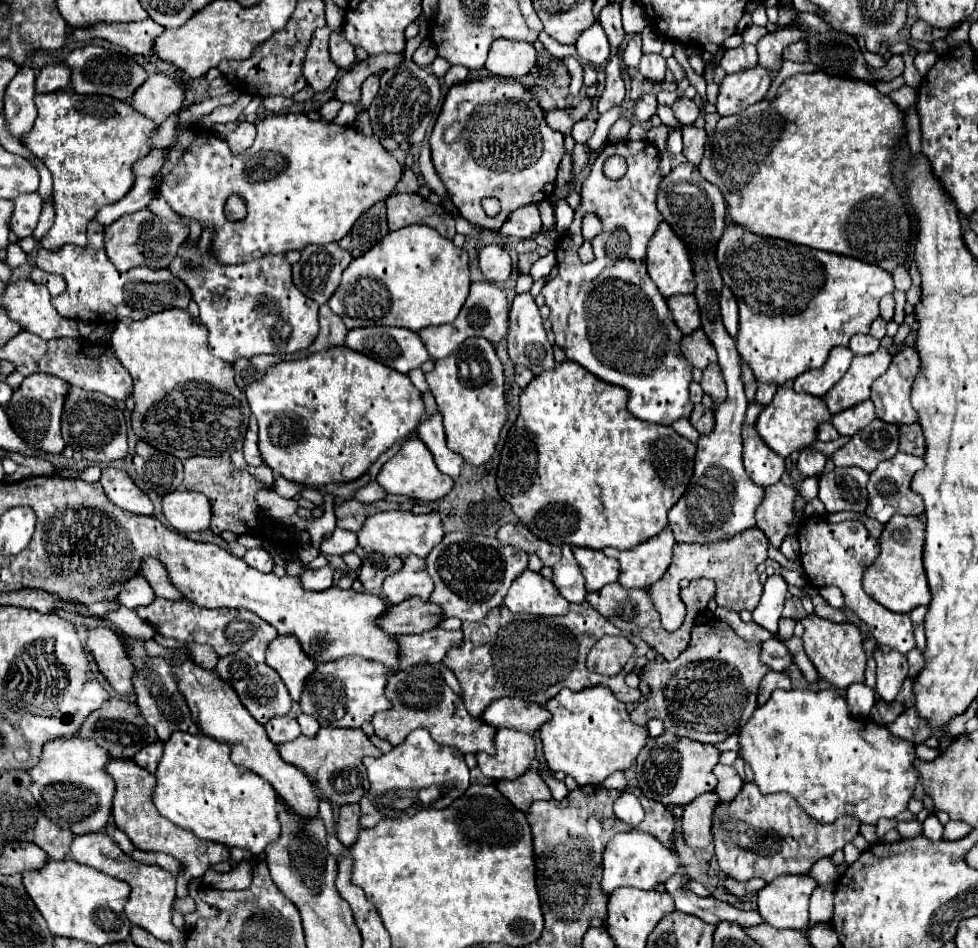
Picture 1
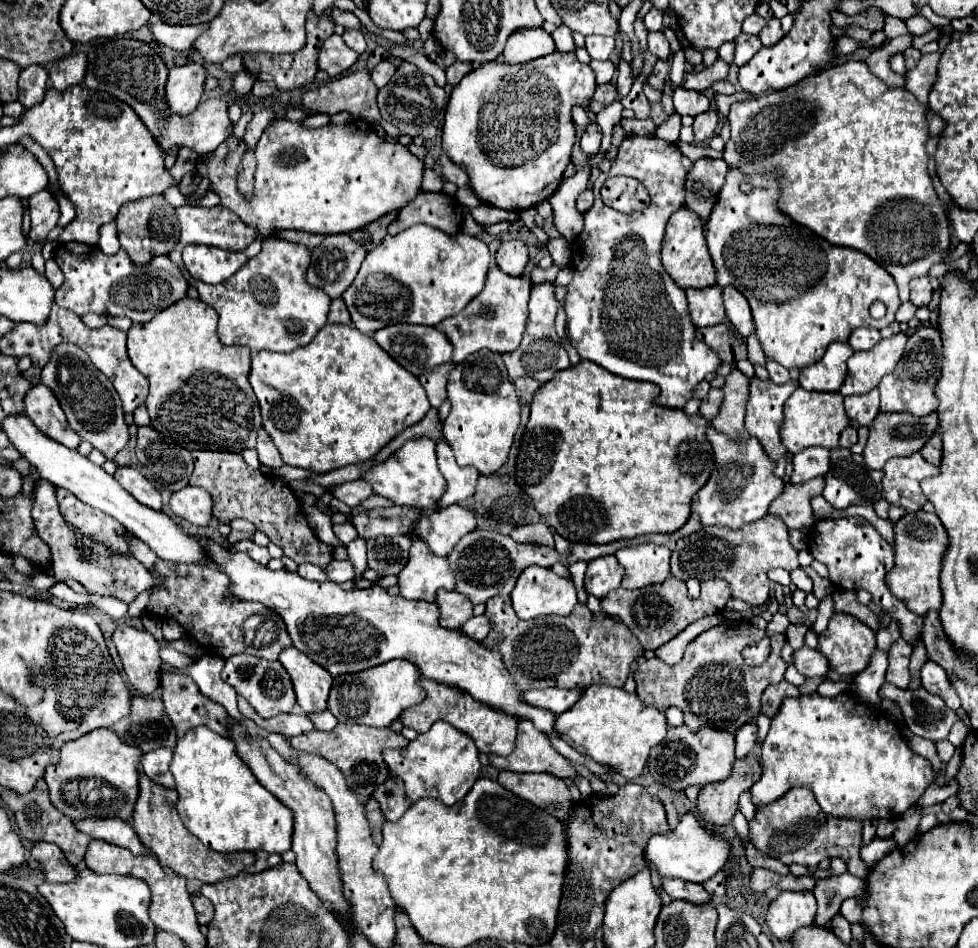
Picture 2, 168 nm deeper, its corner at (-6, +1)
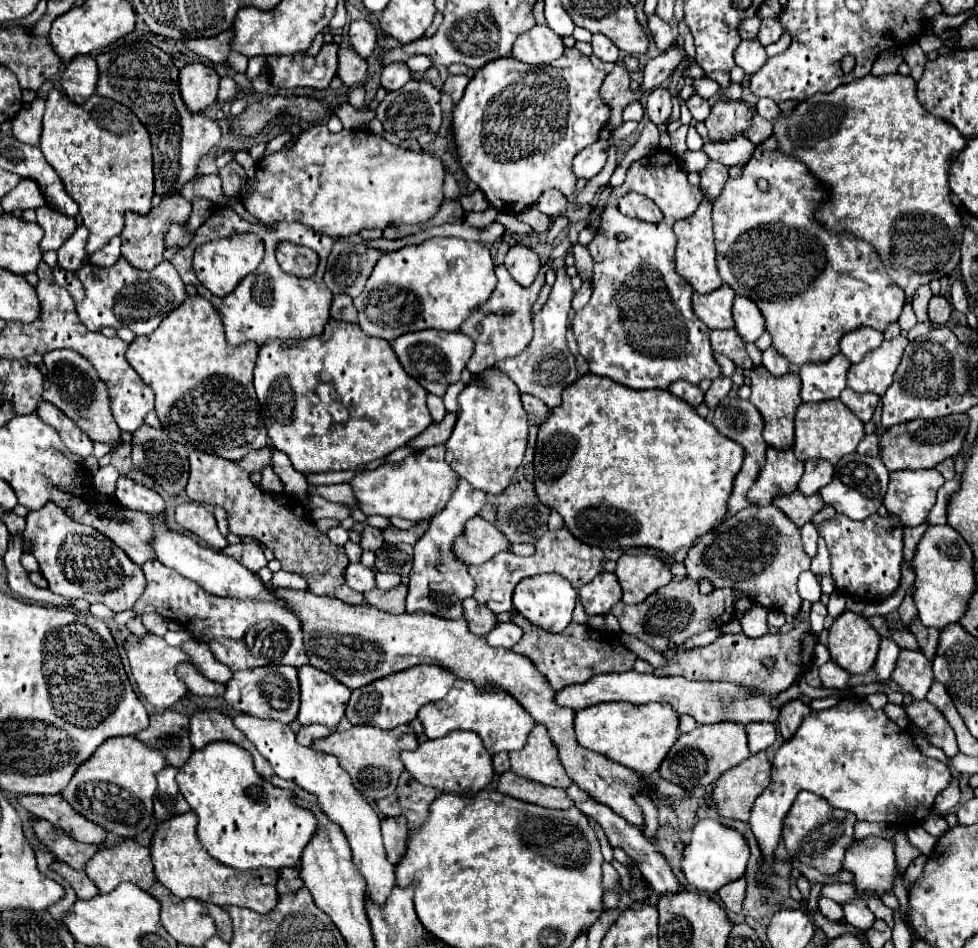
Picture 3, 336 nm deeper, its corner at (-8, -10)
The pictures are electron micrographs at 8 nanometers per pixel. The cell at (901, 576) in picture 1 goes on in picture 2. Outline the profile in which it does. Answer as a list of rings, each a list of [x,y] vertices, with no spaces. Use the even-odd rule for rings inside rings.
[[[924,510],[906,514],[894,524],[894,554],[896,564],[886,576],[886,584],[890,592],[900,598],[910,612],[924,616],[930,610],[938,610],[942,604],[940,592],[940,560],[948,546],[946,530],[936,514],[928,514]]]

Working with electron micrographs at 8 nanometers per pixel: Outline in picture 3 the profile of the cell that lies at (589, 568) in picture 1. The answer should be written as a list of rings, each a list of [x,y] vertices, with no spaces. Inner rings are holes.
[[[614,573],[598,575],[590,583],[586,583],[586,587],[580,587],[578,599],[588,617],[604,615],[622,599],[620,583]]]

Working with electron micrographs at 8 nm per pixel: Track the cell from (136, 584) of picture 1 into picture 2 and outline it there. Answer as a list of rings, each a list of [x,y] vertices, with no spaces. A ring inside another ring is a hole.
[[[40,480],[36,484],[36,498],[34,498],[34,506],[32,506],[32,522],[34,522],[34,532],[50,546],[52,552],[52,562],[54,562],[54,570],[56,570],[56,580],[78,580],[80,584],[84,584],[90,592],[100,594],[100,596],[114,596],[126,604],[130,604],[140,592],[152,588],[154,580],[150,576],[150,572],[136,560],[136,558],[124,558],[124,556],[116,556],[110,554],[106,550],[106,546],[102,544],[94,544],[92,540],[84,540],[80,534],[74,534],[72,528],[66,526],[60,510],[58,510],[58,502],[54,496],[54,484]],[[76,540],[82,542],[84,546],[94,548],[94,552],[90,554],[92,560],[86,562],[86,556],[82,556],[76,550]]]

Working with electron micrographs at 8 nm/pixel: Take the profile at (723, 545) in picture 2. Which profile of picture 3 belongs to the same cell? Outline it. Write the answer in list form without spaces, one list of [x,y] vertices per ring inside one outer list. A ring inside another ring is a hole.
[[[752,505],[718,523],[716,531],[702,535],[688,549],[684,565],[688,577],[696,581],[708,577],[714,587],[740,589],[758,605],[794,617],[802,607],[796,581],[800,573],[810,569],[810,557],[802,547],[800,529],[778,507]]]

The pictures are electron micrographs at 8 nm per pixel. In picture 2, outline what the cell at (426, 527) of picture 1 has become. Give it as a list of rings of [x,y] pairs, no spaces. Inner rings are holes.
[[[452,504],[448,508],[436,508],[432,514],[422,514],[412,526],[410,536],[424,536],[424,542],[436,556],[446,556],[454,544],[474,528],[474,514],[458,504]]]

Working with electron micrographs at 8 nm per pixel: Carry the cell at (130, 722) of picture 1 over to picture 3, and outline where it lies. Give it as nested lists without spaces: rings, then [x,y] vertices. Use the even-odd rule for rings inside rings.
[[[178,711],[156,713],[150,715],[150,727],[138,733],[138,739],[154,749],[160,749],[170,765],[182,767],[194,751],[188,725],[190,717]]]

